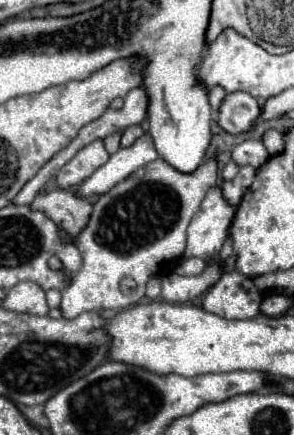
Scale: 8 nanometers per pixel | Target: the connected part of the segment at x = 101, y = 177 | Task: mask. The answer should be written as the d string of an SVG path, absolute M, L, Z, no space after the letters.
M149 134L139 138L133 146L117 150L107 164L103 164L99 170L95 170L77 190L77 196L99 196L103 192L109 192L119 180L125 180L131 172L141 168L143 164L149 164L157 160L159 154L153 146L153 140Z

